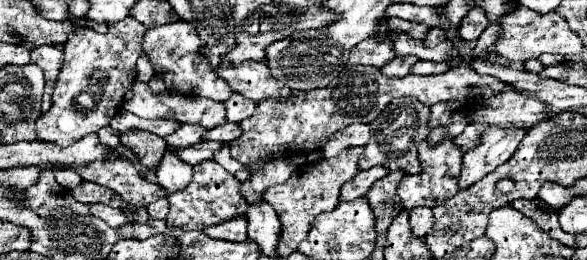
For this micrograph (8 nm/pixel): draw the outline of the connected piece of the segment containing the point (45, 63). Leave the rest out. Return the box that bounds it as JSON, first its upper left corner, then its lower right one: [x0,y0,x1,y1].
[32,45,62,111]

